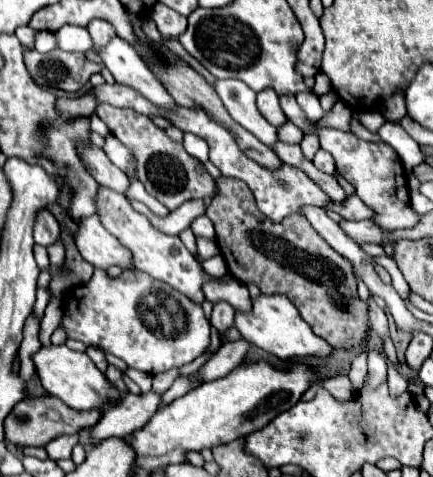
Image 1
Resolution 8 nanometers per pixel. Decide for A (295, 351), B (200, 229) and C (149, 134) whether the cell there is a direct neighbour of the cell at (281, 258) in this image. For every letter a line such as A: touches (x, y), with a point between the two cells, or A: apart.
A: touches (301, 316)
B: touches (212, 225)
C: touches (216, 187)

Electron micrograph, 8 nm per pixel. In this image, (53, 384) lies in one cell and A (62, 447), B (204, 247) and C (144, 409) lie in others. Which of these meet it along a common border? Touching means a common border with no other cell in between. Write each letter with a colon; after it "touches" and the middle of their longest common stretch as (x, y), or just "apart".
A: apart
B: apart
C: touches (113, 406)

